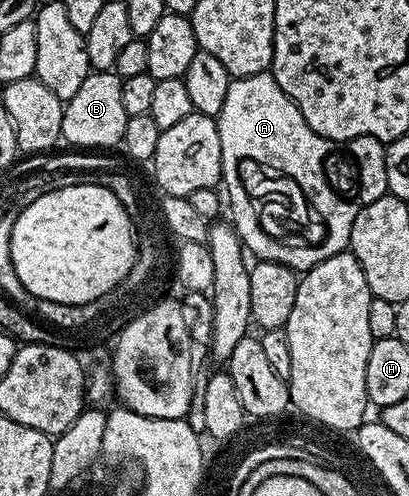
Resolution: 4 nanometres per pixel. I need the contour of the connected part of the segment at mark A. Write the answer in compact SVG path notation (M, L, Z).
M266 71L250 77L230 80L227 87L227 99L223 99L221 113L215 120L221 144L220 184L225 185L224 196L228 202L230 199L235 205L242 218L250 217L252 209L249 208L249 201L243 199L242 190L237 181L236 164L238 158L247 155L247 159L255 157L260 161L270 162L278 169L284 169L286 173L297 177L301 186L309 190L312 201L329 221L329 240L318 249L275 247L272 242L268 242L268 238L265 238L259 229L251 229L252 233L249 238L247 236L244 238L243 245L252 256L254 253L257 261L283 263L283 267L292 269L298 275L304 275L319 263L323 263L323 259L331 259L331 255L344 253L349 249L351 227L355 223L358 206L352 200L344 201L329 186L329 181L325 178L325 156L331 149L330 142L320 137L315 131L311 131L311 127L307 127L307 119L303 119L299 107L286 95L283 87L275 83L272 72Z

